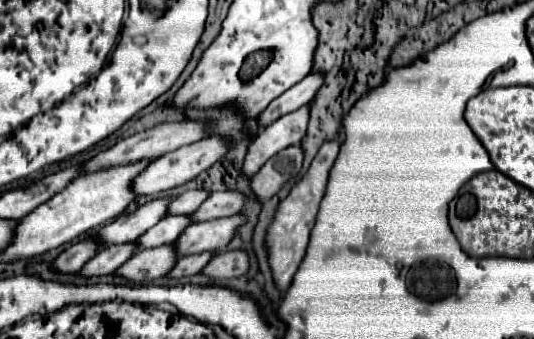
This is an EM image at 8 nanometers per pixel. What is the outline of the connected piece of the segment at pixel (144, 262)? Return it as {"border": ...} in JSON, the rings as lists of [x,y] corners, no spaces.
{"border":[[[157,246],[149,250],[139,250],[133,254],[123,266],[115,270],[115,276],[127,278],[135,284],[149,284],[161,276],[165,276],[177,262],[173,254],[173,246]]]}

